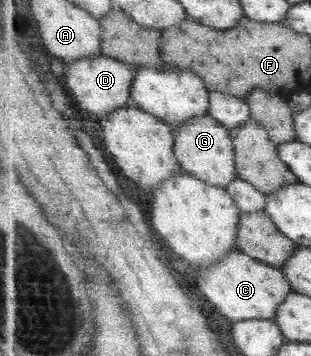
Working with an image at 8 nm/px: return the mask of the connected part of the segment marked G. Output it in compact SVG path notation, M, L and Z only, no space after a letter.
M211 115L196 116L187 119L181 126L174 129L175 156L181 168L197 178L203 179L220 187L225 187L239 177L236 169L236 148L230 135L230 130L225 128Z

